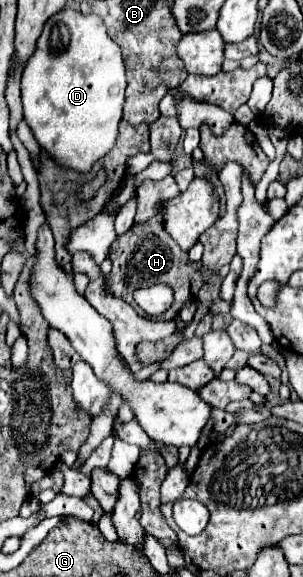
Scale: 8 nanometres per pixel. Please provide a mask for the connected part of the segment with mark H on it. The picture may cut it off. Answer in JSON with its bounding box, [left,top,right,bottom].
[106,214,202,320]

